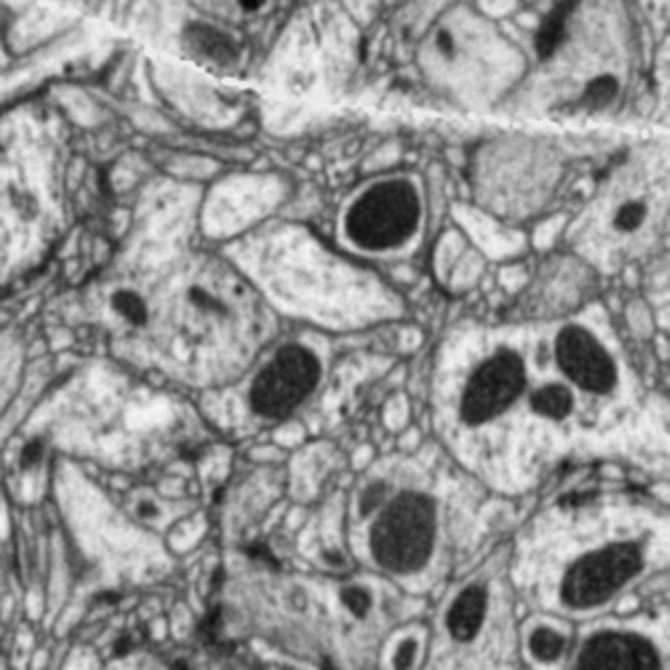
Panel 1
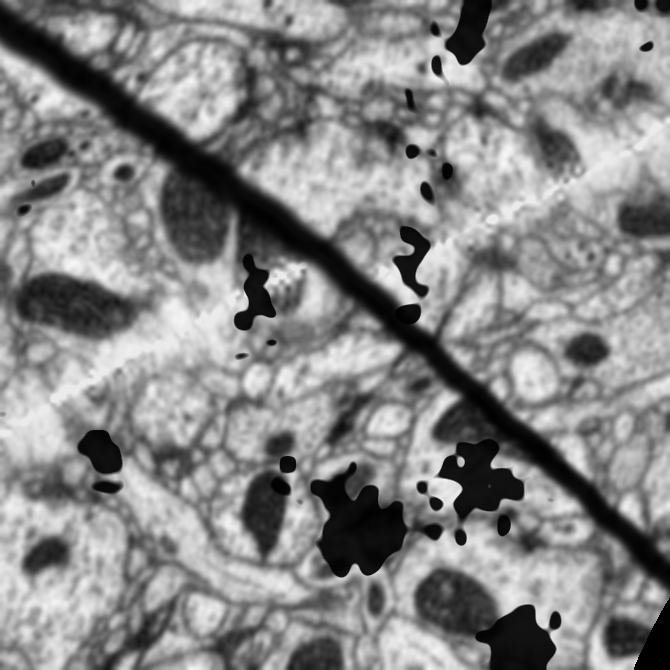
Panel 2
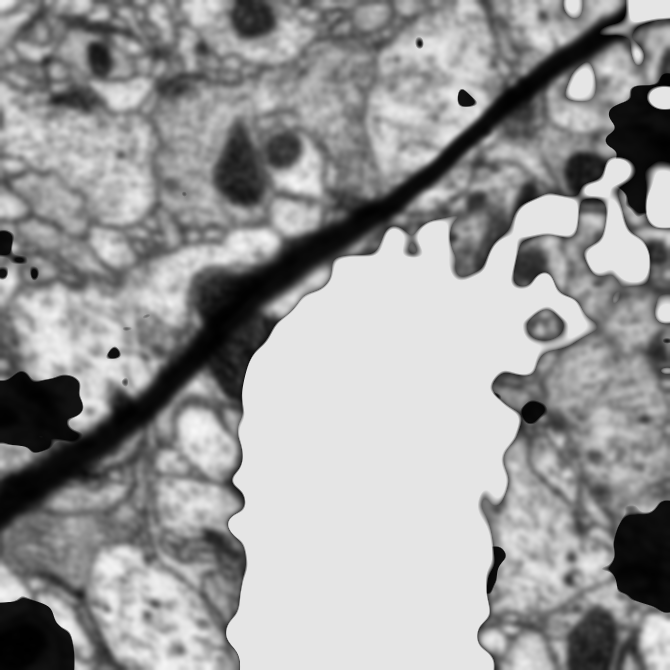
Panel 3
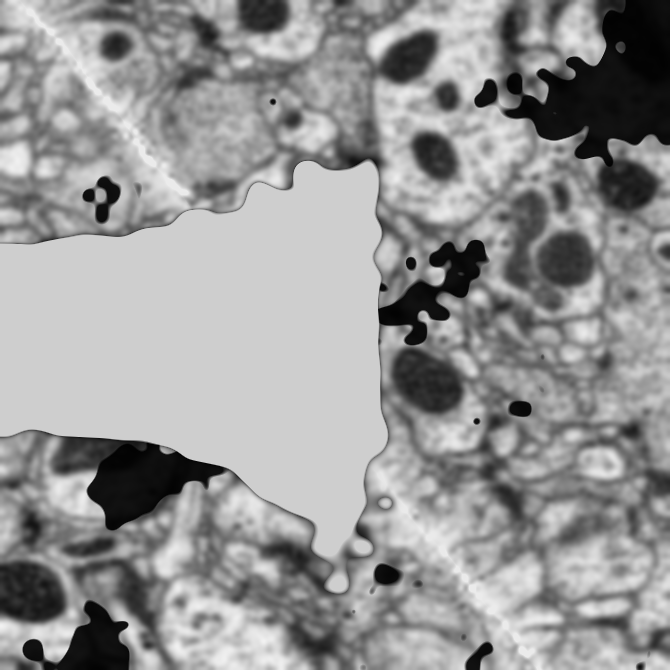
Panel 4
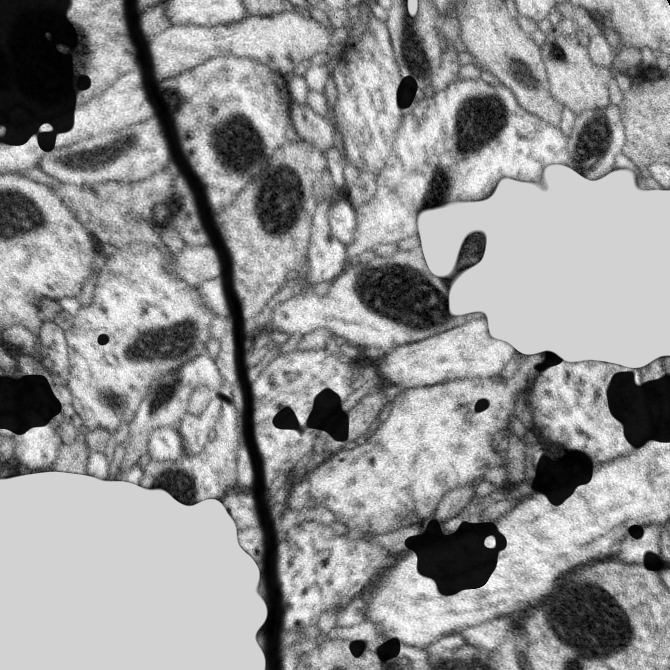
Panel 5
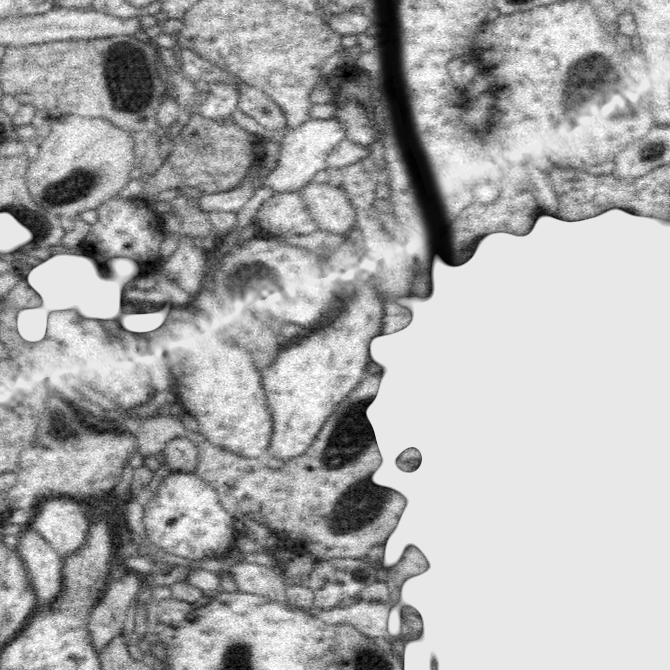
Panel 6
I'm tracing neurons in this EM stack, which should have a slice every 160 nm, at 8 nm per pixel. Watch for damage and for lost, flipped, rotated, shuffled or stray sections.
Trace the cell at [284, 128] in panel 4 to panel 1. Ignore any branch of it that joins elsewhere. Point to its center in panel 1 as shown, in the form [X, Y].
[512, 278]

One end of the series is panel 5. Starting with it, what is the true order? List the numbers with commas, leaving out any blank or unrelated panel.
5, 2, 6, 1, 4, 3

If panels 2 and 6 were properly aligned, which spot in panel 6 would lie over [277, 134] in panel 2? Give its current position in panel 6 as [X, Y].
[193, 427]

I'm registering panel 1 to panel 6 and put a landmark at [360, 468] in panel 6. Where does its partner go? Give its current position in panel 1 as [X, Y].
[186, 320]

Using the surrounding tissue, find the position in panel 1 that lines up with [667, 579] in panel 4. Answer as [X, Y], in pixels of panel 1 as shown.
[61, 628]

